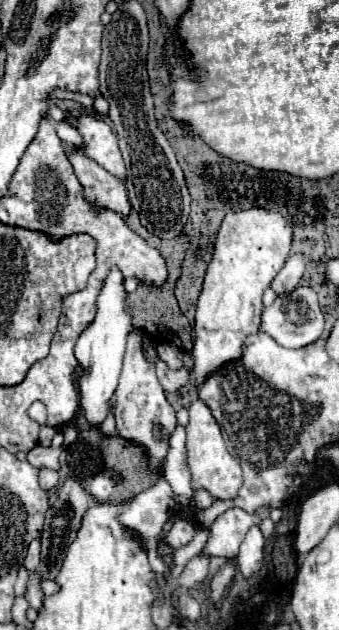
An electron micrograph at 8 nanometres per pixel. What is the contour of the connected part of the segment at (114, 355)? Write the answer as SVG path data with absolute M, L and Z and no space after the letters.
M112 268L112 272L106 278L106 284L96 300L98 312L94 322L80 334L76 342L76 360L82 368L82 374L78 378L78 390L80 390L80 408L84 412L86 422L92 428L102 426L106 416L110 414L110 400L116 392L120 368L122 368L122 356L128 332L132 330L130 314L126 310L126 292L124 292L124 280L122 274Z

